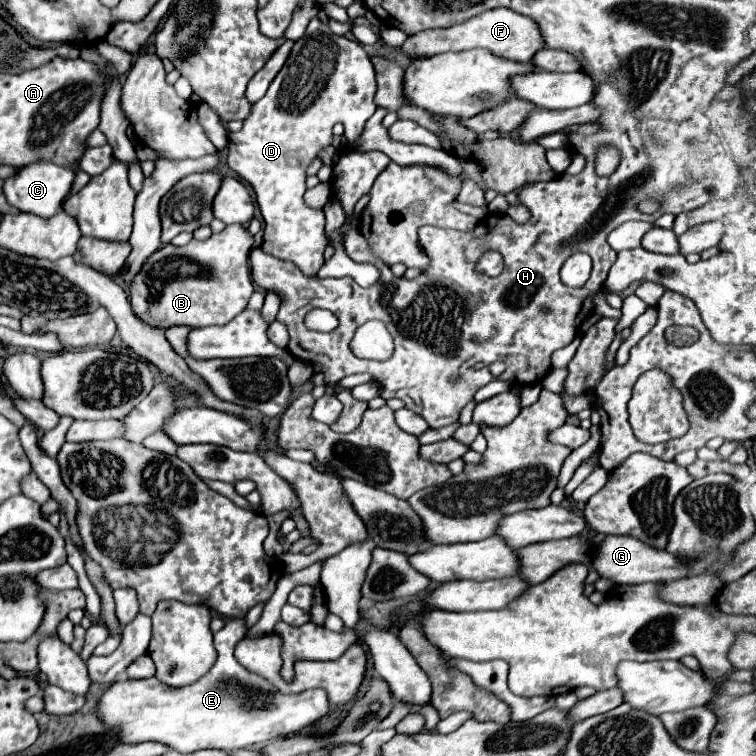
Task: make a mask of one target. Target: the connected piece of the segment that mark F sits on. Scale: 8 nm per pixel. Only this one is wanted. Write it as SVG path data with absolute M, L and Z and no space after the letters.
M493 8L475 18L469 18L467 22L449 28L421 30L409 36L401 46L405 56L435 56L451 50L459 52L459 50L473 50L473 48L485 48L491 54L511 62L529 62L533 54L543 46L541 46L541 34L537 32L537 24L533 24L533 20L529 20L527 16L513 12L511 8Z

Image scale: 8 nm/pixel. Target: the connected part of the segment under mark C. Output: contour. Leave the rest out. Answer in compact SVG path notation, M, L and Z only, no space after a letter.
M49 162L29 164L29 166L21 168L15 176L11 176L3 182L3 194L5 194L7 202L13 208L17 208L19 212L31 212L41 218L51 218L53 214L57 214L63 198L69 194L73 176L75 176L73 168L61 168L61 166L49 164Z

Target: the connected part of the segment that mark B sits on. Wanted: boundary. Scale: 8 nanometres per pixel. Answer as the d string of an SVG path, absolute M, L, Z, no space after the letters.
M229 224L225 230L211 234L207 240L191 240L185 246L173 246L165 244L157 252L153 252L143 268L133 276L129 284L131 304L133 312L147 324L169 328L173 324L187 324L191 328L203 328L203 326L225 326L229 324L239 312L247 308L247 302L253 294L253 278L249 268L249 254L253 248L254 237L249 234L245 226L241 224Z

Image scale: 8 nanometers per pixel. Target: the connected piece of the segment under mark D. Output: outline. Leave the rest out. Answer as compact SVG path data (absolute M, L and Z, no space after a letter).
M313 18L305 34L299 40L295 40L287 62L283 64L283 68L271 82L267 94L259 102L253 104L251 114L243 122L243 128L229 136L227 164L233 172L237 172L243 180L251 184L261 216L265 220L261 248L275 258L291 260L307 276L315 276L319 268L323 266L325 262L323 252L327 246L327 236L323 230L325 226L323 212L313 210L305 206L303 202L305 168L315 160L321 148L329 146L333 124L337 122L345 124L347 142L357 140L357 136L363 132L365 122L377 110L373 102L375 88L377 86L375 86L375 76L373 76L373 64L369 60L367 50L355 40L347 40L345 36L333 34L327 24L323 24L319 18Z

